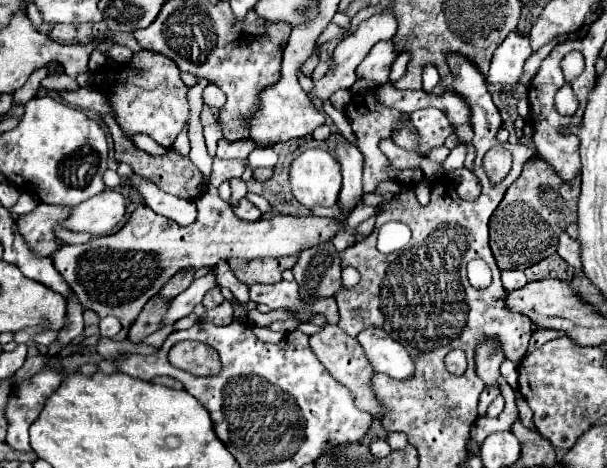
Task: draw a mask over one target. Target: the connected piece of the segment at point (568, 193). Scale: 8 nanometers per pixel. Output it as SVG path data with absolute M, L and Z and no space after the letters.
M541 158L527 160L521 176L508 188L489 222L491 250L497 266L501 270L527 270L535 262L555 254L561 232L577 222L577 200L579 178L563 182Z

